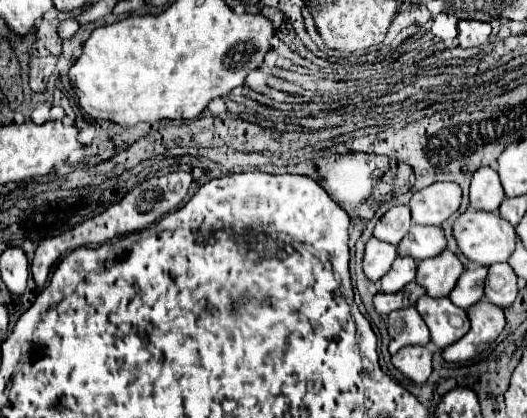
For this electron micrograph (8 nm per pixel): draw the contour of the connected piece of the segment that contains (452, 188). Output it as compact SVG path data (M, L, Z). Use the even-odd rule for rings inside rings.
M435 182L411 196L409 208L415 224L441 226L461 204L461 188L455 182Z

